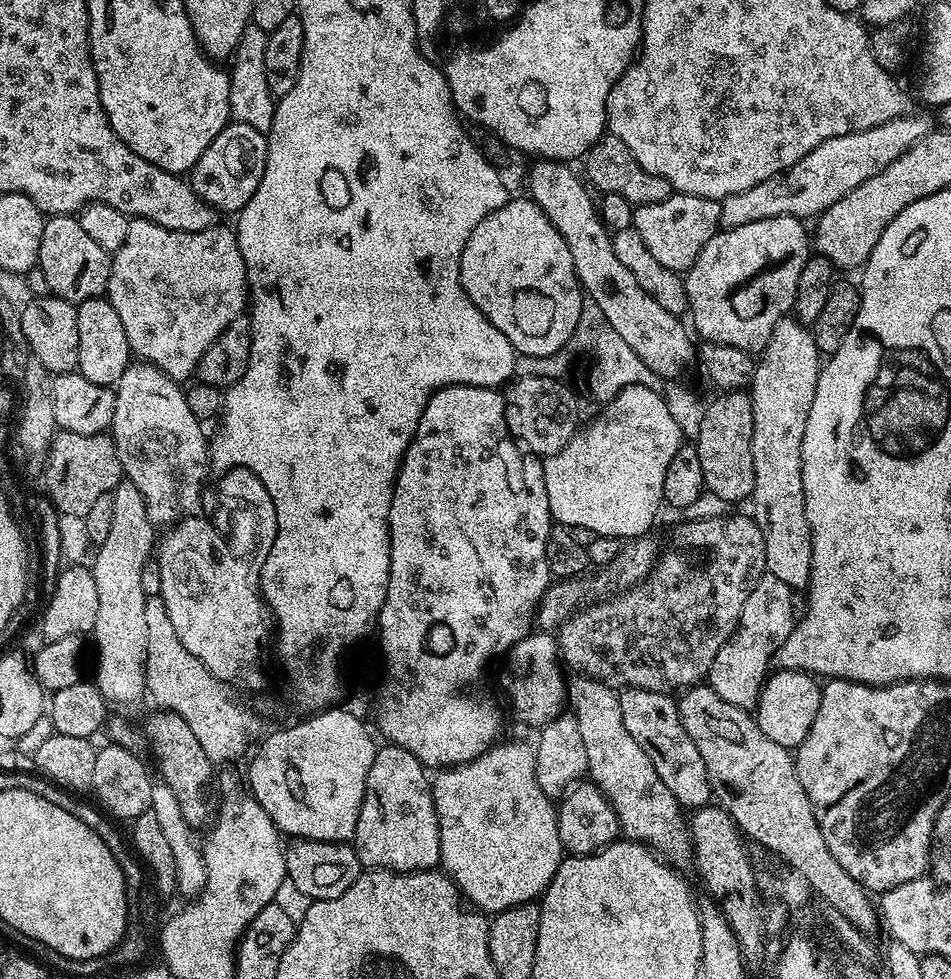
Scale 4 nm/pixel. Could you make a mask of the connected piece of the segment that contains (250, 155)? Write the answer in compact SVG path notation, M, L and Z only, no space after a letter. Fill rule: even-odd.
M233 121L224 127L218 137L203 151L188 180L199 196L219 213L236 214L254 196L254 191L262 180L262 174L265 173L267 161L267 135L245 123Z

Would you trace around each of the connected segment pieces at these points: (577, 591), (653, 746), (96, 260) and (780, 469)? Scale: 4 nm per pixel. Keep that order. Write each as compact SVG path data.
M645 534L629 539L627 543L621 547L620 556L614 558L614 562L610 562L608 567L603 569L592 580L592 584L588 578L564 578L559 582L549 583L548 589L544 591L544 597L540 600L534 617L535 623L544 630L556 630L560 625L568 619L569 616L577 609L577 606L587 601L588 595L593 592L593 597L600 598L604 592L604 588L608 594L616 594L621 590L627 590L641 584L644 579L650 575L653 568L656 567L658 559L658 547L656 548L655 535Z
M625 688L620 692L620 705L626 730L630 730L634 742L646 750L658 778L662 778L662 783L670 789L670 794L674 794L680 807L685 810L709 807L713 795L706 762L702 762L702 754L698 754L698 746L694 746L694 738L690 738L686 726L682 726L677 701L666 692Z
M75 215L48 216L44 221L38 266L50 282L52 295L81 304L95 296L103 297L108 291L108 279L112 262L108 251L98 246L85 230L82 230Z
M795 315L784 316L774 326L770 342L756 360L756 373L752 379L750 395L754 410L754 490L752 516L758 530L762 530L762 542L766 542L767 575L786 582L793 590L807 589L812 565L812 535L806 522L806 498L802 486L802 434L806 434L806 418L810 418L810 406L814 406L814 390L818 386L822 354L816 349L811 331L796 319Z

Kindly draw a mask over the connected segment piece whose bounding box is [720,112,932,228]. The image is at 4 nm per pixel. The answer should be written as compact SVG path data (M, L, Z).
M910 112L870 130L826 138L822 146L814 146L814 150L810 150L806 158L794 162L794 166L781 172L777 179L758 182L758 186L750 186L750 190L742 190L742 194L730 194L721 200L721 225L724 228L746 226L746 222L762 222L762 218L779 216L819 217L821 212L834 206L838 198L850 194L850 190L857 188L866 178L880 173L931 131L931 128L932 124L929 124L926 117Z

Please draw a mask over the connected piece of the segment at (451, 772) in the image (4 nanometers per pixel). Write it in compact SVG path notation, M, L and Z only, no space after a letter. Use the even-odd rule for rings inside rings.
M493 743L487 752L483 752L478 758L474 758L468 764L460 764L456 768L446 768L437 771L431 777L432 797L436 803L436 813L438 814L438 830L440 831L440 864L443 871L451 876L457 888L460 889L460 895L469 905L475 906L479 911L485 914L495 914L505 912L519 904L527 904L535 901L537 897L543 893L548 887L548 883L554 878L554 874L558 870L561 860L564 859L566 853L560 835L558 834L558 822L556 821L557 809L554 807L553 801L546 798L546 794L542 794L541 788L538 786L538 778L534 774L534 766L536 765L536 754L531 747L528 748L524 744L500 744Z

